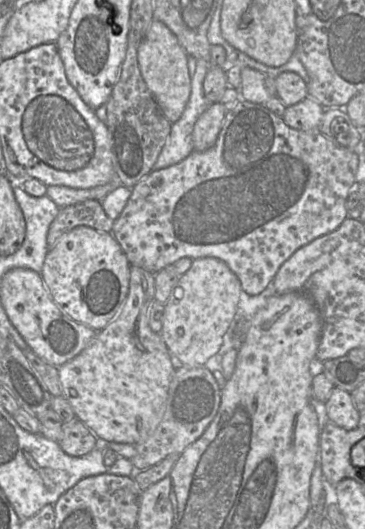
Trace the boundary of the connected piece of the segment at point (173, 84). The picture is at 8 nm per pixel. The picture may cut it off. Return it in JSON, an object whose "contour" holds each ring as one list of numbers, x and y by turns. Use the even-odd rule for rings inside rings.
{"contour":[[154,19,138,46,137,59,142,77,163,115,171,123,176,122,183,114,191,93,188,54,176,35,164,23]]}

